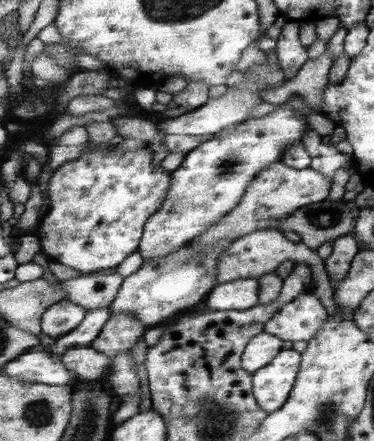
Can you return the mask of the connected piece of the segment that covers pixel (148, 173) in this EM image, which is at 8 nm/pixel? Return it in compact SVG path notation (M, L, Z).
M87 141L88 149L77 159L66 161L54 169L49 179L50 207L37 229L42 253L54 263L60 263L82 275L95 275L99 270L116 268L139 246L150 216L158 212L172 188L172 171L154 162L152 151L144 148L129 150L111 141L94 143Z

